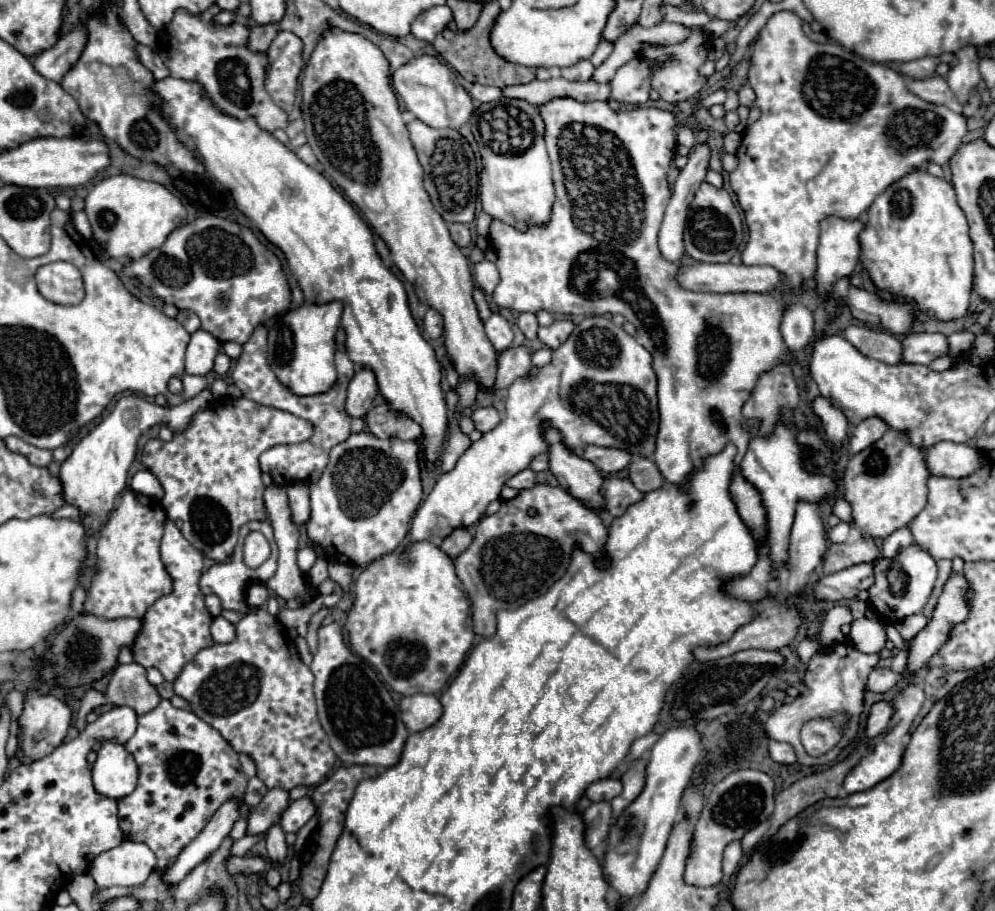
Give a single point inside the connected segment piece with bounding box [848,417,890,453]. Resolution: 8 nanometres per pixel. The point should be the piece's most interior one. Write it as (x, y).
(870, 430)

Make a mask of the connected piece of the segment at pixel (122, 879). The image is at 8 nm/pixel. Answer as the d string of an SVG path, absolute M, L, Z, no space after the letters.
M122 841L118 847L100 853L88 873L98 887L140 887L156 869L156 857L146 843Z

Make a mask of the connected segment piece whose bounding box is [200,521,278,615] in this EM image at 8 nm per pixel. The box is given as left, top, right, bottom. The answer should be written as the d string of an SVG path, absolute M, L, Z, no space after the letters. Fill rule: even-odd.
M258 521L258 523L246 523L246 525L240 529L240 543L238 543L236 549L234 549L234 555L232 555L226 563L216 563L216 565L212 565L212 567L202 575L202 579L200 579L200 589L202 589L204 595L214 593L214 595L220 599L222 609L232 609L232 611L238 611L238 613L244 615L244 613L250 611L250 605L248 605L246 595L244 595L246 585L248 585L248 583L256 583L256 581L266 583L266 581L274 575L276 559L278 559L278 549L276 549L276 543L274 543L272 527L270 527L268 523L260 523L260 521ZM250 531L260 531L260 533L270 541L270 547L272 547L272 555L270 555L270 559L268 559L266 563L262 563L260 567L256 567L256 569L248 567L248 565L244 563L244 559L242 559L242 543L244 543L244 537L246 537Z

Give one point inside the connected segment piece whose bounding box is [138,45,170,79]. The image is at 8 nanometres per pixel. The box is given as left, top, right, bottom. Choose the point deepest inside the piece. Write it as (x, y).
(148, 56)

